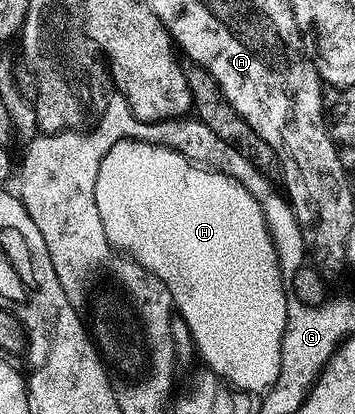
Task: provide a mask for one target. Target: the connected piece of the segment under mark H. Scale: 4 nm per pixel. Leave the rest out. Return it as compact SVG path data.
M122 140L114 144L109 150L109 154L105 154L105 158L101 158L101 166L97 170L97 182L95 183L95 201L97 202L97 214L101 214L101 224L105 226L105 234L107 240L116 249L119 248L123 252L128 252L132 256L132 261L135 261L138 265L146 268L147 271L152 272L157 278L161 278L161 282L165 282L165 286L169 290L171 295L172 305L183 315L183 320L187 323L187 328L191 331L191 340L195 343L195 348L199 351L199 356L204 360L206 367L210 371L214 372L216 377L220 381L232 384L235 388L240 388L243 392L259 392L258 394L266 393L268 390L274 389L277 378L279 377L279 371L281 370L281 350L283 349L283 335L287 329L287 313L289 311L289 305L287 305L287 292L289 296L288 285L284 284L281 278L281 266L279 265L279 259L277 258L277 250L275 249L275 243L271 237L271 232L267 228L265 222L265 214L259 216L259 220L243 220L243 196L211 196L211 192L207 192L207 196L199 196L199 192L191 192L191 196L179 196L179 157L182 154L173 151L171 148L163 148L159 144L146 144L144 140Z

